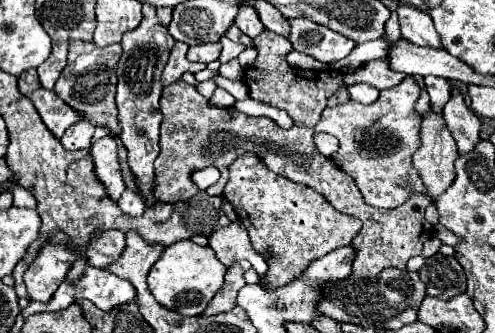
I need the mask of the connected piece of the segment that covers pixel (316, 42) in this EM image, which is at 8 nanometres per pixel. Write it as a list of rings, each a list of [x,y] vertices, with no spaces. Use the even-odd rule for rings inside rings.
[[[294,18],[290,24],[290,42],[294,50],[310,54],[324,64],[338,62],[356,48],[356,42],[350,38],[344,38],[342,34],[332,32],[330,28],[320,26],[308,18]]]

